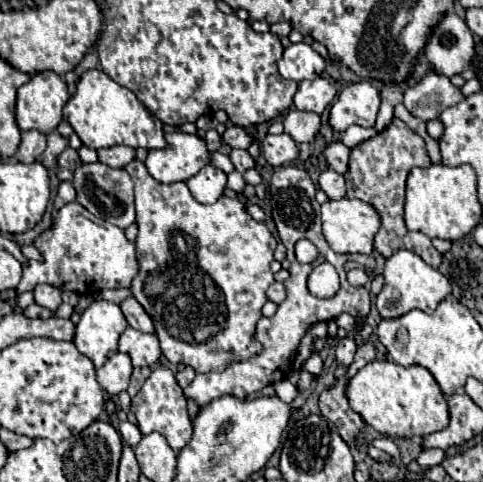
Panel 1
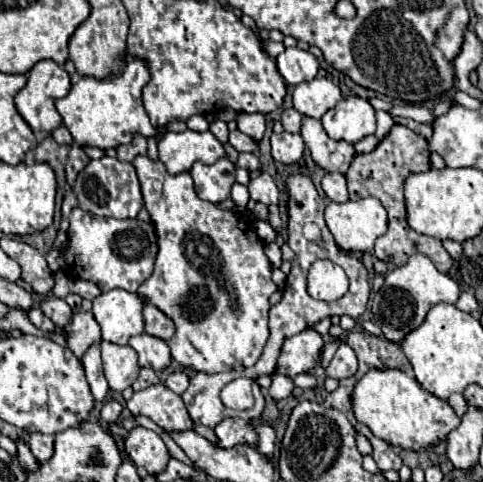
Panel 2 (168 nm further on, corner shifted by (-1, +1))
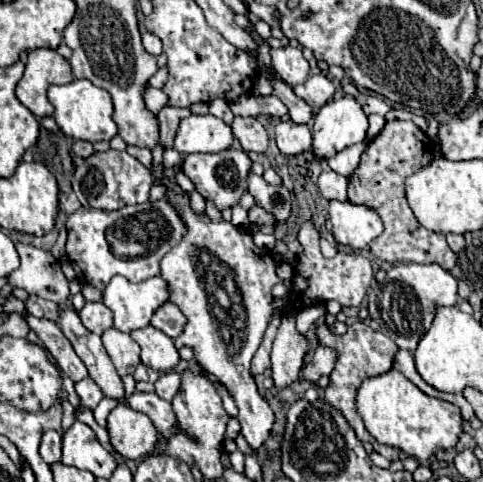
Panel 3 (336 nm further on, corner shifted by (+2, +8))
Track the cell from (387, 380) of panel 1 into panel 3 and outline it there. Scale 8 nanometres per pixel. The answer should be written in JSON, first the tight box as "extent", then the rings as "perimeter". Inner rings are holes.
{"extent":[356,370,462,460],"perimeter":[[[388,370],[380,376],[366,378],[358,388],[356,408],[366,430],[380,444],[400,448],[416,460],[430,458],[436,448],[452,448],[462,432],[462,416],[454,404],[426,396],[398,370]]]}

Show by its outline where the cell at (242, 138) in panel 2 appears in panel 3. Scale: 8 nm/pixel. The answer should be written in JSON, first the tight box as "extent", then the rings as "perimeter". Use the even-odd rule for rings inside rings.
{"extent":[232,116,268,152],"perimeter":[[[236,116],[232,122],[232,132],[246,152],[264,152],[268,148],[268,134],[256,118]]]}

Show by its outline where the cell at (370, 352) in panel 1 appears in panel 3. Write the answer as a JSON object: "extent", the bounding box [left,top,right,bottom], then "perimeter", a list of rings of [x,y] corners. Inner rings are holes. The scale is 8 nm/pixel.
{"extent":[318,322,398,460],"perimeter":[[[354,322],[346,334],[342,336],[336,336],[336,334],[330,334],[328,328],[322,324],[318,326],[318,338],[320,338],[320,344],[324,346],[330,346],[338,352],[338,362],[336,362],[336,368],[334,372],[330,374],[330,384],[326,388],[326,396],[324,400],[334,406],[336,410],[340,410],[348,424],[354,428],[356,436],[362,440],[362,442],[372,442],[374,450],[378,454],[382,454],[386,460],[396,460],[398,458],[398,450],[394,446],[384,446],[384,444],[378,444],[370,434],[368,430],[364,428],[364,422],[362,418],[356,414],[356,406],[354,406],[354,398],[356,398],[356,390],[360,386],[360,382],[366,378],[366,376],[378,376],[378,374],[384,374],[392,368],[392,362],[394,362],[394,356],[398,352],[398,346],[394,344],[394,340],[390,340],[388,336],[384,336],[382,332],[376,332],[372,330],[368,324],[364,322]]]}

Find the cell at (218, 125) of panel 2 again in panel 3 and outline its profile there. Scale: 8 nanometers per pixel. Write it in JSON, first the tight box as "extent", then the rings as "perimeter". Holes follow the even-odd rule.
{"extent":[210,100,234,124],"perimeter":[[[214,100],[210,104],[210,114],[218,116],[220,120],[224,120],[224,124],[232,124],[232,118],[234,118],[230,108],[228,108],[228,102],[224,102],[224,100]]]}

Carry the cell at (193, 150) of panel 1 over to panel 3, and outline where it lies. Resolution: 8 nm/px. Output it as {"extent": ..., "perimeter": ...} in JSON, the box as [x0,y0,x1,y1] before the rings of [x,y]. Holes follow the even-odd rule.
{"extent":[174,116,234,154],"perimeter":[[[188,116],[180,122],[180,128],[174,136],[174,150],[180,154],[192,152],[222,152],[228,150],[234,140],[232,128],[220,118],[206,116]]]}

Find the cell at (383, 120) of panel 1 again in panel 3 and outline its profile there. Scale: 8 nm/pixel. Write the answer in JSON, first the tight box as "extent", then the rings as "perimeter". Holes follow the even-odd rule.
{"extent":[368,114,386,140],"perimeter":[[[370,114],[370,116],[368,116],[368,120],[370,120],[368,140],[374,140],[374,138],[376,138],[376,136],[382,132],[382,128],[384,128],[386,120],[384,120],[384,116],[378,116],[378,114]]]}

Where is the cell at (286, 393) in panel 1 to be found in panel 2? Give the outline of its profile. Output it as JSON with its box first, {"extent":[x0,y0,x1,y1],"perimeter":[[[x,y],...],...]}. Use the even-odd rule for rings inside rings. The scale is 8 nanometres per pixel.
{"extent":[269,375,293,401],"perimeter":[[[273,375],[273,383],[269,387],[269,395],[279,401],[279,399],[287,399],[293,391],[293,381],[285,375]]]}

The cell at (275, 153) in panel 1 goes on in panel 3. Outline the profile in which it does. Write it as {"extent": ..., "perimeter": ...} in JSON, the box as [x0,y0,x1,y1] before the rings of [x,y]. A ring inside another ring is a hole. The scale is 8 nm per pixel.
{"extent":[274,120,312,156],"perimeter":[[[292,120],[278,122],[274,132],[276,132],[276,146],[286,156],[296,156],[296,154],[308,150],[312,144],[312,134],[310,134],[308,126],[294,124]]]}

